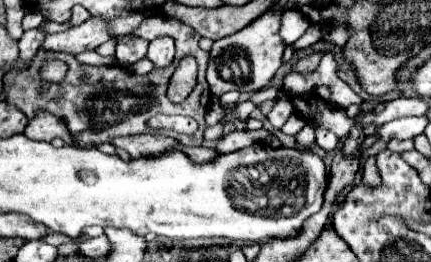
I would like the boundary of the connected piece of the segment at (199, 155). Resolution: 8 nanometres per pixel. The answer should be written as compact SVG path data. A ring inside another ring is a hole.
M179 144L177 150L187 153L193 161L199 161L199 163L205 163L217 157L215 149L207 149L207 147L187 147L187 145Z

